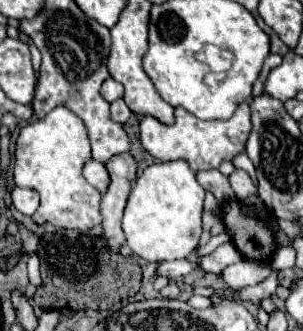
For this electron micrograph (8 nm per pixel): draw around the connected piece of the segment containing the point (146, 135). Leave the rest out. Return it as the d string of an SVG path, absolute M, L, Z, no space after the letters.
M240 103L238 109L230 119L216 119L216 121L202 121L192 113L184 111L182 107L174 109L176 123L164 125L154 117L144 117L140 121L140 141L142 147L158 161L176 161L184 159L192 171L202 169L216 169L224 159L234 159L238 153L244 151L246 139L250 135L250 107L248 103Z

